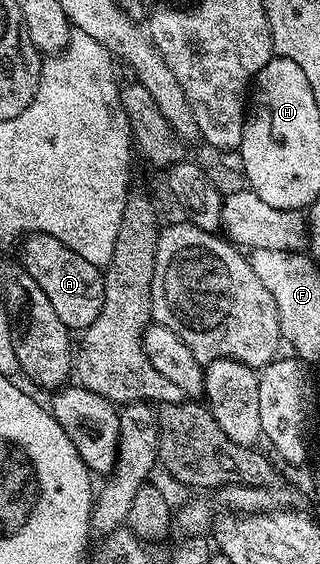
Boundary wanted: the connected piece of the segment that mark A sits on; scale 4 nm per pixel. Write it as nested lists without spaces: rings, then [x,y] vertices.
[[[33,233],[24,236],[21,244],[23,244],[23,257],[21,256],[23,269],[29,271],[37,287],[45,291],[61,323],[65,323],[71,331],[88,329],[93,319],[97,319],[103,306],[103,273],[100,266],[89,263],[89,259],[81,259],[77,251],[69,251],[69,247],[65,247],[53,235]]]

